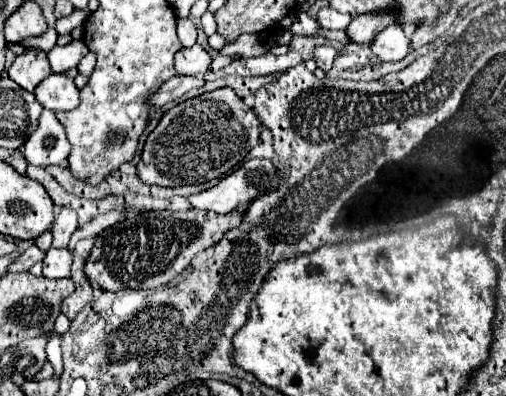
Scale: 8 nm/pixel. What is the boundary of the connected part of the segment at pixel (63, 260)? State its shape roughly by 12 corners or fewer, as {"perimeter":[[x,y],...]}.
{"perimeter":[[49,248],[43,260],[45,278],[69,278],[69,250]]}

